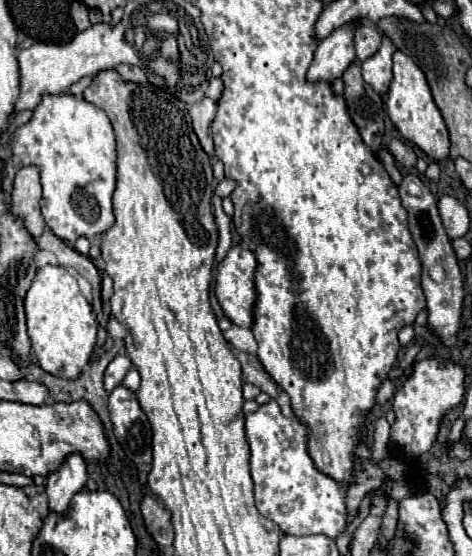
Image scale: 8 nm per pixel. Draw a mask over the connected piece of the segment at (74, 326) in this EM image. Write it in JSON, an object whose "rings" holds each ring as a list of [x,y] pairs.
{"rings":[[[46,265],[38,269],[24,297],[24,311],[32,349],[38,355],[38,365],[54,377],[76,379],[90,361],[98,329],[92,307],[80,293],[76,277],[60,265]]]}

